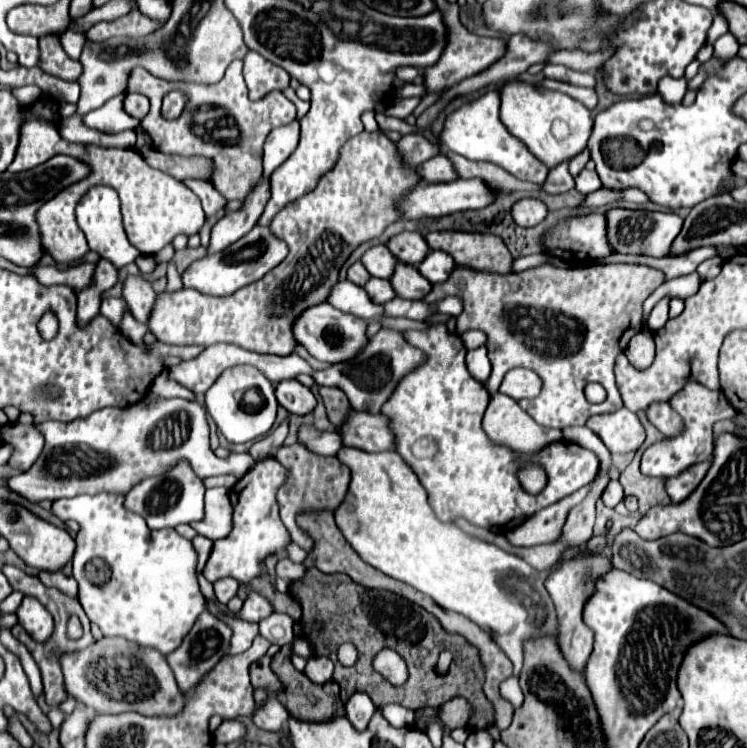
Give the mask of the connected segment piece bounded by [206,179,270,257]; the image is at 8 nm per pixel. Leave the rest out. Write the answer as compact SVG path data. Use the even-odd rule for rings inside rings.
M260 179L260 183L252 189L252 195L244 201L244 207L240 211L226 213L222 219L216 221L216 225L212 227L206 257L224 251L228 245L236 243L242 235L246 235L258 223L268 197L270 197L270 185L268 181Z

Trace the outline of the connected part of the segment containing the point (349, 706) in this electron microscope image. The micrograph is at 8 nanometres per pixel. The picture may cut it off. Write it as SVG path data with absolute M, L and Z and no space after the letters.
M356 693L356 695L352 695L352 699L348 699L348 703L346 703L346 711L348 711L348 721L356 727L356 729L360 729L360 731L364 731L366 727L368 727L368 723L370 723L370 719L372 719L372 715L376 713L376 705L372 703L372 699L368 699L368 695L364 695L364 693Z

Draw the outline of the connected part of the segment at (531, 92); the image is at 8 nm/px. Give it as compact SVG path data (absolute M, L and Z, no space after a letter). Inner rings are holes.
M506 81L500 87L500 97L502 97L500 119L504 127L514 137L518 137L528 147L528 151L548 169L554 169L556 165L574 159L578 153L586 149L586 143L594 127L594 117L590 109L586 109L580 101L560 91L548 91L544 87L520 81Z

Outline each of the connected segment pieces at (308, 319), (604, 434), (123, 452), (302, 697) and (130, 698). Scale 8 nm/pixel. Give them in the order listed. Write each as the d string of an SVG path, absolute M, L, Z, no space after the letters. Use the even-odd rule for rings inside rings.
M320 303L316 307L310 307L294 323L294 335L298 343L304 345L312 357L326 363L344 363L344 361L354 359L370 341L366 335L366 329L368 329L366 319L360 319L352 313L338 311L330 303Z
M626 407L608 415L594 415L586 427L590 427L604 441L610 453L636 451L646 439L646 431L642 429L638 415Z
M158 399L150 407L144 407L140 403L130 405L128 409L100 409L84 419L74 419L70 423L64 421L44 421L40 425L34 425L46 439L44 451L40 459L24 473L8 477L8 487L26 499L40 503L44 499L56 501L60 497L76 497L82 493L98 493L98 491L112 491L112 493L128 493L144 475L156 475L156 471L166 471L172 467L172 463L180 459L188 459L196 475L202 479L212 475L224 475L232 473L236 477L242 477L254 463L250 453L234 453L228 459L218 459L208 441L208 421L206 411L198 401L184 401L184 399Z
M284 645L274 657L272 657L272 669L276 671L276 675L280 677L280 681L284 683L284 691L280 691L276 697L278 701L290 711L290 715L294 719L300 721L312 721L312 723L320 723L320 721L330 721L332 717L344 717L346 711L340 703L340 687L336 683L324 683L324 685L316 685L312 683L304 673L300 673L294 665L292 665L292 653L294 649L290 645Z
M102 639L92 647L62 655L62 671L68 693L80 703L96 709L98 713L126 713L136 711L142 715L178 715L186 705L186 695L176 685L168 661L158 651L124 643L124 639Z

